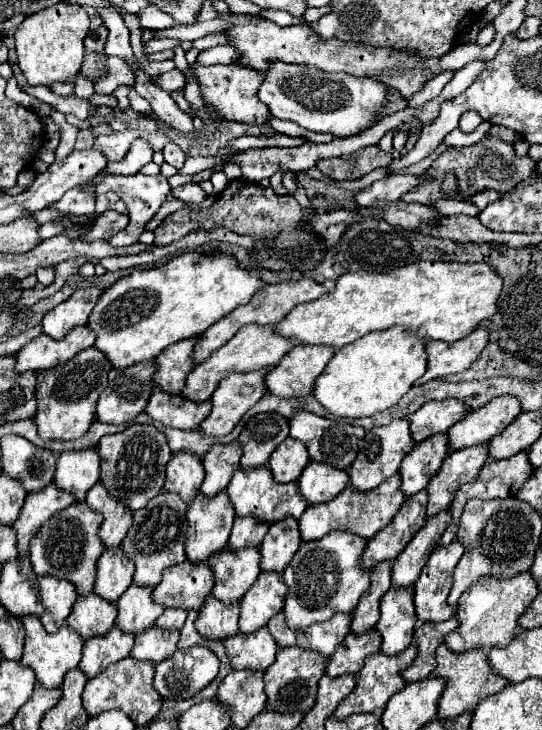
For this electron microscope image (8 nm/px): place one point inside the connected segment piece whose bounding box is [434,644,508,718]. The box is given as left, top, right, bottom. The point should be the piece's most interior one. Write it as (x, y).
(469, 680)

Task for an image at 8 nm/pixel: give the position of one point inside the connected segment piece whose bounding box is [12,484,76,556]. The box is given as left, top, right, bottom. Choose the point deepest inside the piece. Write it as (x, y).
(38, 508)

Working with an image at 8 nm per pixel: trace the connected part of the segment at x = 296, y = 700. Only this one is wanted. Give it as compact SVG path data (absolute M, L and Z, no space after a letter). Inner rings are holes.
M284 648L278 650L274 664L266 670L266 694L268 710L276 712L302 712L306 714L316 700L318 680L326 674L326 658L304 648Z

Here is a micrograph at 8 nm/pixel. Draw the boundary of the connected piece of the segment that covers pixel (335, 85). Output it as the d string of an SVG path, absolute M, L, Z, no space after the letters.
M270 62L270 68L264 70L264 82L258 88L258 98L270 108L270 112L280 120L296 122L298 126L314 132L330 132L334 136L354 136L362 130L370 128L376 120L376 114L382 112L382 104L386 102L388 86L374 78L356 78L352 74L340 72L322 72L314 66L296 66L288 62Z

